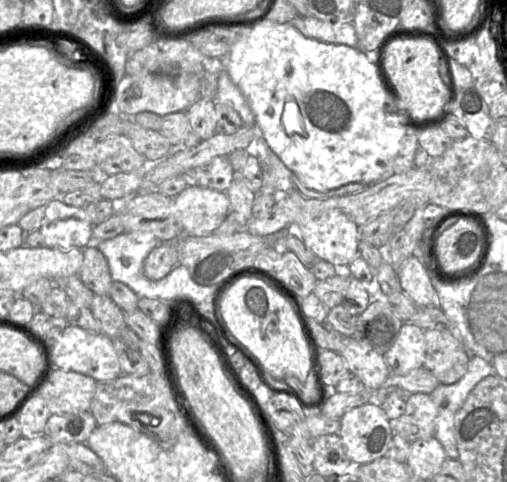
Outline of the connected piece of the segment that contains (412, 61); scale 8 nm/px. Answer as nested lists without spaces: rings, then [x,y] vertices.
[[[396,39],[386,48],[385,69],[396,86],[404,105],[411,114],[422,119],[439,112],[446,97],[446,85],[442,77],[438,52],[427,39]]]

